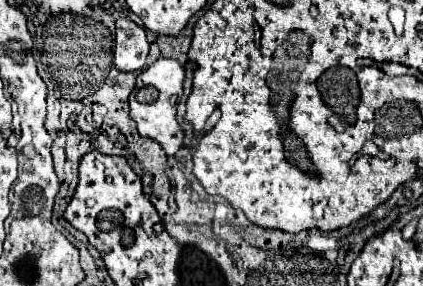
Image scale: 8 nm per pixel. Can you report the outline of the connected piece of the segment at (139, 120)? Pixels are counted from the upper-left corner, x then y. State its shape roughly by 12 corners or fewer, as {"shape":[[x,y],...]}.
{"shape":[[158,58],[138,76],[130,116],[174,156],[184,142],[170,98],[184,66]]}

